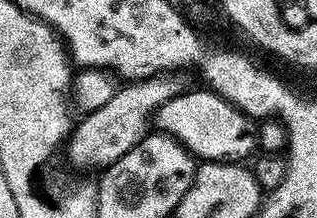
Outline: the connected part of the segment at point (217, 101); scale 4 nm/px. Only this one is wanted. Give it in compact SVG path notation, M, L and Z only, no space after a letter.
M185 89L181 94L171 97L171 101L167 101L155 113L156 130L162 135L178 139L190 155L201 161L236 164L238 161L245 161L245 158L248 160L257 147L254 120L223 96L216 95L213 90L204 90Z

